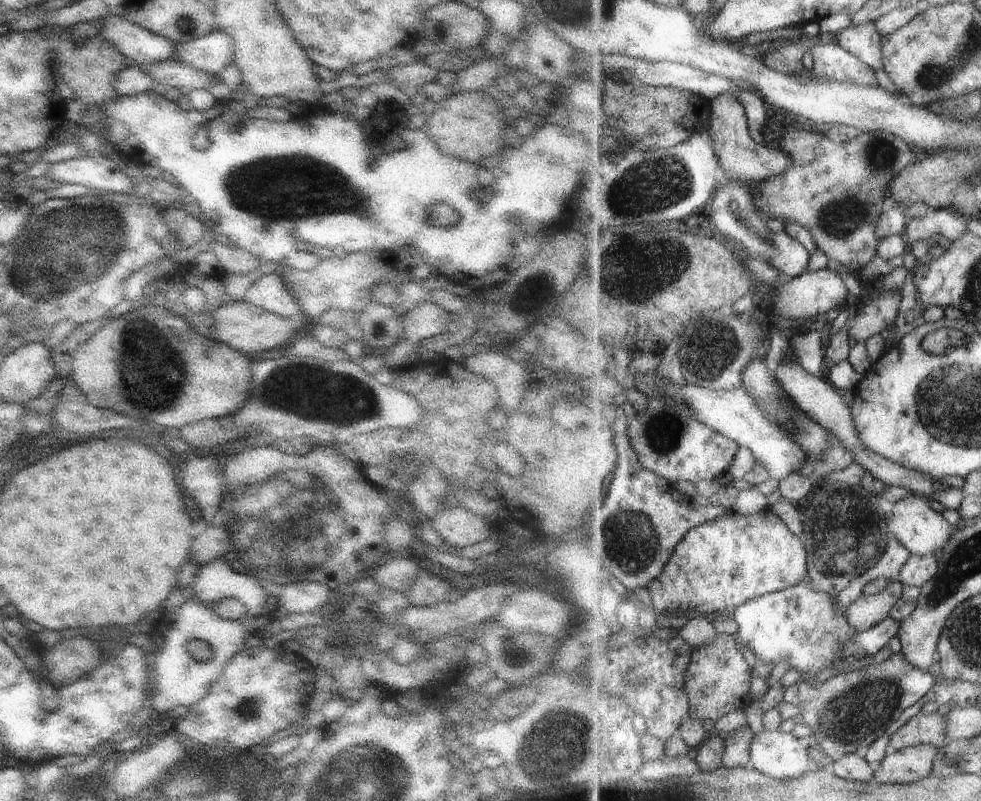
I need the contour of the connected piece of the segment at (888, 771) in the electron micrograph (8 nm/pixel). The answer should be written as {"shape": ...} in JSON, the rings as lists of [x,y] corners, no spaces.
{"shape":[[[913,745],[888,754],[874,771],[873,780],[881,783],[911,784],[928,777],[938,748],[935,745]]]}

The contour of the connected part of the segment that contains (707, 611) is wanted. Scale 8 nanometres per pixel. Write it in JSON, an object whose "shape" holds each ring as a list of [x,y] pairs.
{"shape":[[[771,507],[757,514],[745,516],[729,509],[723,516],[696,526],[676,546],[664,575],[649,586],[652,609],[656,613],[687,618],[695,616],[713,618],[717,614],[732,615],[739,605],[743,605],[749,599],[804,582],[809,576],[808,560],[804,540],[795,534]]]}

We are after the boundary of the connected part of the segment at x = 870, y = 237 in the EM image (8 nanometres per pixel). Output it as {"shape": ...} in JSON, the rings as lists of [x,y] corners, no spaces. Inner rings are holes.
{"shape":[[[791,130],[785,138],[777,141],[777,148],[792,158],[793,165],[761,183],[758,209],[771,218],[804,226],[826,259],[844,264],[850,268],[849,274],[860,278],[868,262],[876,256],[876,226],[889,206],[887,198],[891,195],[888,194],[888,186],[892,184],[893,177],[918,161],[915,153],[902,138],[882,130],[862,132],[849,142],[834,141],[819,131]]]}

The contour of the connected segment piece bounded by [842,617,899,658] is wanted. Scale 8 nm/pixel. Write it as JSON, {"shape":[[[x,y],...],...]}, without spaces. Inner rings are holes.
{"shape":[[[887,617],[866,631],[859,631],[842,649],[842,657],[871,658],[881,655],[887,642],[898,636],[899,622]]]}

